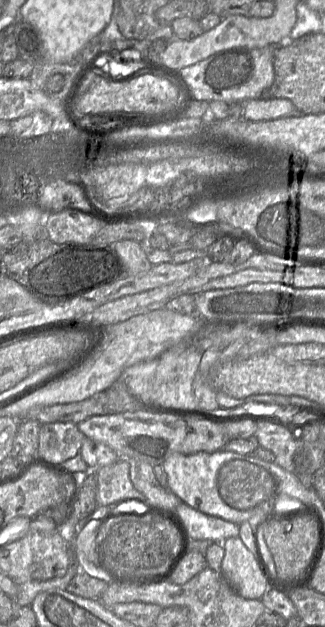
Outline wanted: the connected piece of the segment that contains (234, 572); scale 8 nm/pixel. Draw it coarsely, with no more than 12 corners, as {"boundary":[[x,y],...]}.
{"boundary":[[239,537],[223,541],[220,573],[240,596],[269,586],[260,560]]}

